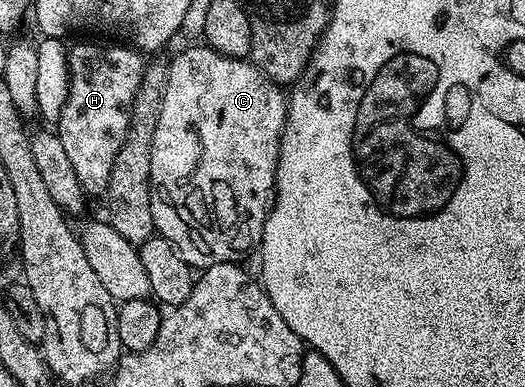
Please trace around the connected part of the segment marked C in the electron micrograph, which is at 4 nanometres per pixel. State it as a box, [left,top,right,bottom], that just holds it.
[151,47,288,269]

